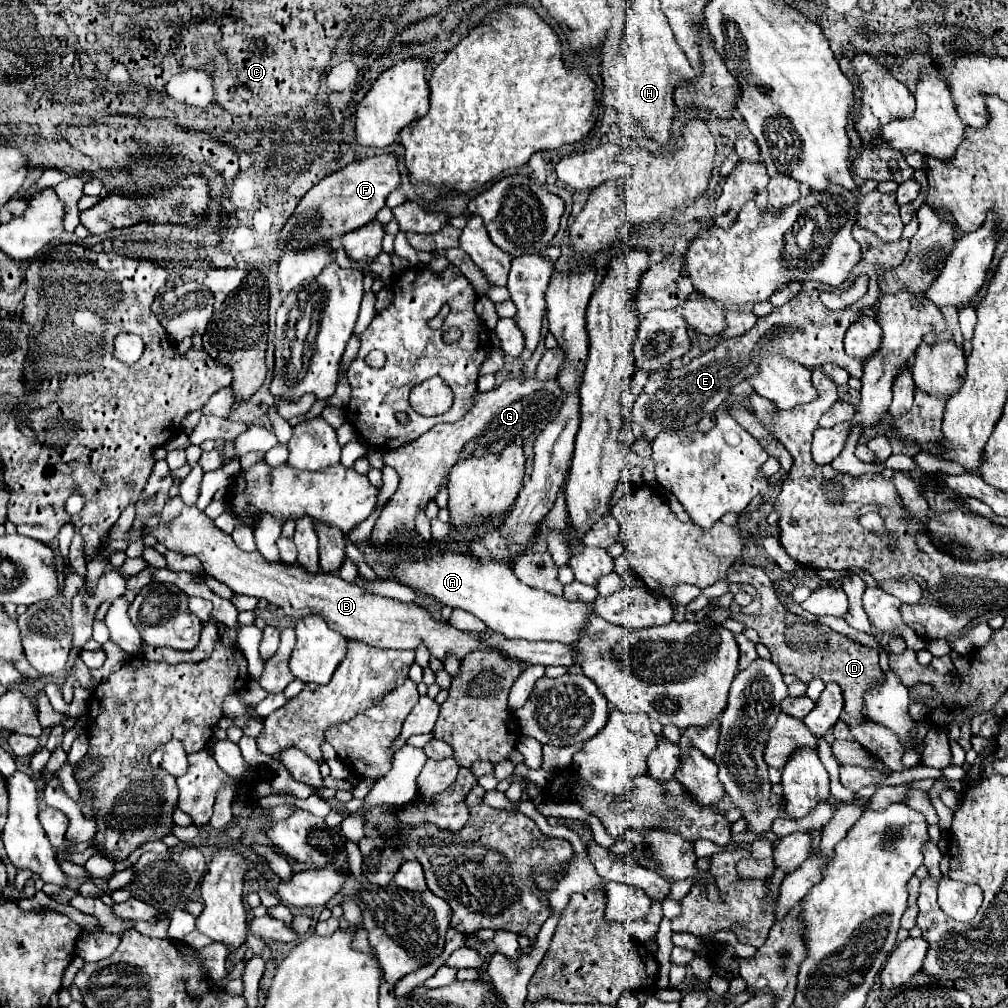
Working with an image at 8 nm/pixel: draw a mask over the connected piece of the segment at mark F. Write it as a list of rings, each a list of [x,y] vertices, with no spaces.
[[[394,154],[372,156],[364,160],[356,160],[338,172],[330,174],[322,182],[318,182],[306,196],[300,200],[298,208],[290,216],[284,226],[282,238],[292,248],[306,248],[316,242],[328,242],[336,236],[346,234],[348,230],[360,228],[376,218],[378,210],[384,208],[384,202],[392,190],[400,186],[400,170],[398,158]]]

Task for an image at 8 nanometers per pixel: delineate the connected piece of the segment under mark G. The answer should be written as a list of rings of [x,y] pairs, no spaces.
[[[536,376],[522,380],[510,378],[490,392],[476,392],[474,406],[470,408],[470,412],[466,412],[466,416],[462,416],[462,420],[454,424],[436,424],[420,438],[400,448],[388,450],[384,454],[384,464],[396,468],[400,476],[400,484],[390,504],[382,510],[380,518],[376,520],[372,532],[374,542],[384,546],[388,540],[402,542],[398,540],[400,536],[416,536],[414,530],[416,508],[426,506],[426,502],[436,496],[440,484],[446,480],[448,470],[452,468],[454,462],[466,458],[472,452],[478,456],[482,452],[498,454],[512,442],[522,446],[526,438],[536,436],[538,432],[542,432],[542,428],[546,428],[546,424],[550,424],[550,420],[554,420],[558,408],[562,406],[556,404],[560,396],[562,392],[558,388],[558,376],[550,380],[538,380]]]

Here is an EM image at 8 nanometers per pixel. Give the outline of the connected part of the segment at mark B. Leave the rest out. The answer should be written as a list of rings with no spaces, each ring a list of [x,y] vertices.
[[[184,506],[182,514],[168,524],[162,524],[158,516],[152,516],[144,522],[144,526],[168,550],[180,552],[184,556],[196,556],[204,564],[204,570],[208,576],[216,578],[218,582],[224,582],[236,594],[264,598],[270,604],[280,606],[294,620],[302,620],[304,616],[318,614],[328,622],[332,630],[340,632],[342,636],[350,640],[358,640],[374,648],[416,650],[416,646],[424,642],[430,654],[440,660],[444,660],[448,652],[454,652],[458,658],[464,658],[472,650],[490,650],[474,634],[456,630],[448,622],[436,622],[418,604],[404,604],[392,598],[366,592],[358,584],[350,584],[342,580],[338,574],[326,576],[326,572],[316,572],[314,576],[310,576],[310,572],[302,572],[302,568],[298,566],[290,566],[282,562],[268,562],[258,550],[244,552],[234,544],[232,536],[218,530],[214,522],[204,512],[200,512],[196,506],[192,508]]]

